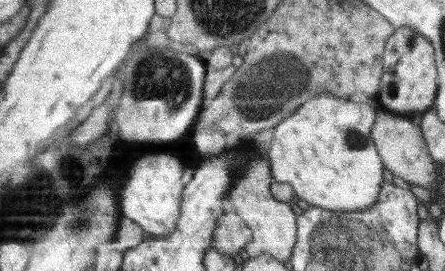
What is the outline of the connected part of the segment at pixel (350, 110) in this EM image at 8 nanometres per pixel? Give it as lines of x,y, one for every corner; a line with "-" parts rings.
321,92
320,96
305,102
274,129
267,154
273,178
291,184
297,197
311,206
347,213
372,208
378,202
382,190
385,168
372,136
376,121
377,107
338,98
331,92

